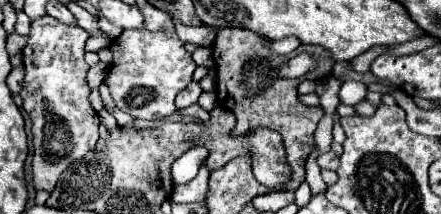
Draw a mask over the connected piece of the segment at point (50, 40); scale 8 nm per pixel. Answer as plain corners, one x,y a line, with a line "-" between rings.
44,16
32,22
28,44
22,50
26,76
20,96
24,100
24,110
32,120
34,190
52,192
58,176
72,162
86,156
86,152
92,152
98,142
100,116
90,106
90,86
86,84
88,66
84,62
84,44
88,36
90,34
80,26
68,26

